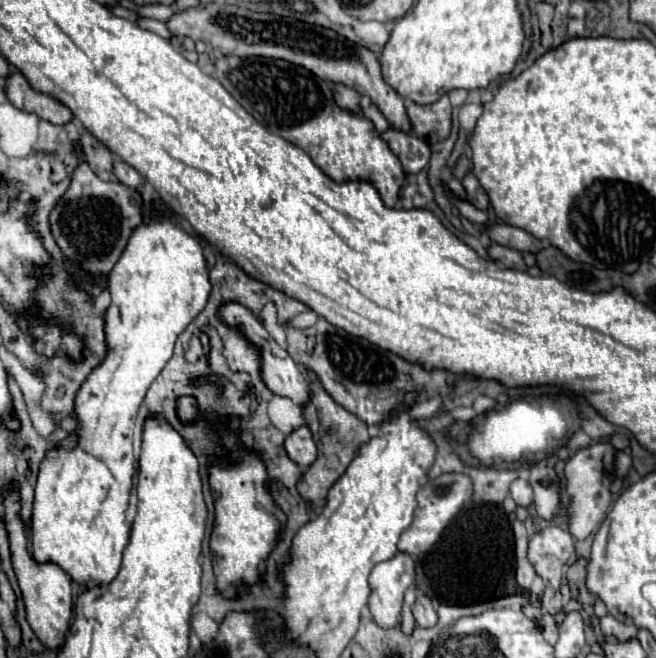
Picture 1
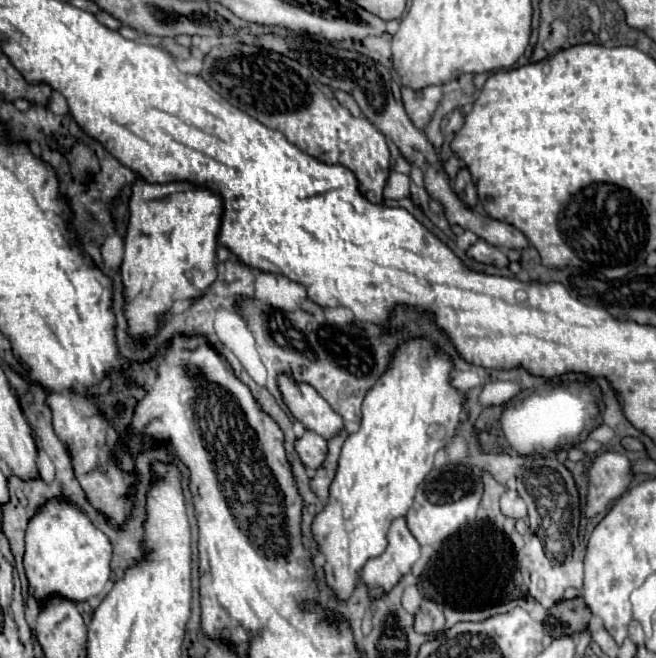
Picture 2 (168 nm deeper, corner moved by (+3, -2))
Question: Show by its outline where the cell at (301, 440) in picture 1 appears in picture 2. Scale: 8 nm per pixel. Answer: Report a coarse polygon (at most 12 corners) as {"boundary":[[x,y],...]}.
{"boundary":[[305,432],[295,450],[307,468],[317,470],[327,456],[327,440]]}

